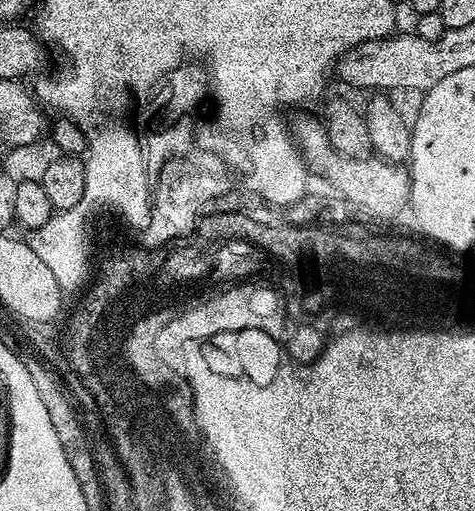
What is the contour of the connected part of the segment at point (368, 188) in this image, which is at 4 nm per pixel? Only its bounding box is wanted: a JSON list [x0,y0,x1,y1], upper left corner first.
[294,118,410,218]

